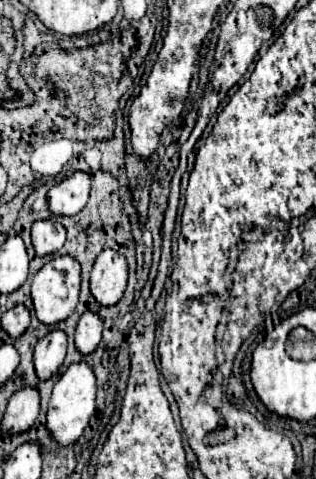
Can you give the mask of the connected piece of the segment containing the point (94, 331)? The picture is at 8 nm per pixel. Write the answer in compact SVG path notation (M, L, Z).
M85 311L79 319L77 333L75 333L77 349L83 355L95 351L99 341L101 341L101 333L103 333L103 321L99 319L99 315L95 315L93 311Z

